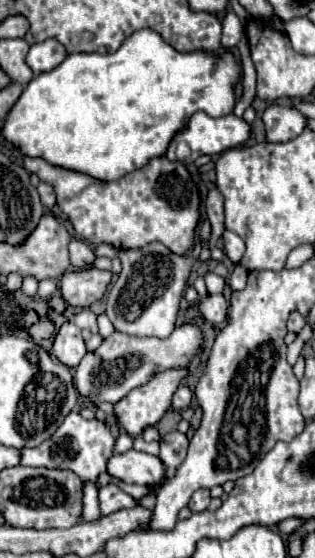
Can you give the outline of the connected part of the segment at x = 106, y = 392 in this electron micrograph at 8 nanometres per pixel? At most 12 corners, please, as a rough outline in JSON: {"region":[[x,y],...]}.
{"region":[[196,324],[168,338],[114,332],[74,370],[80,396],[122,400],[202,352]]}

